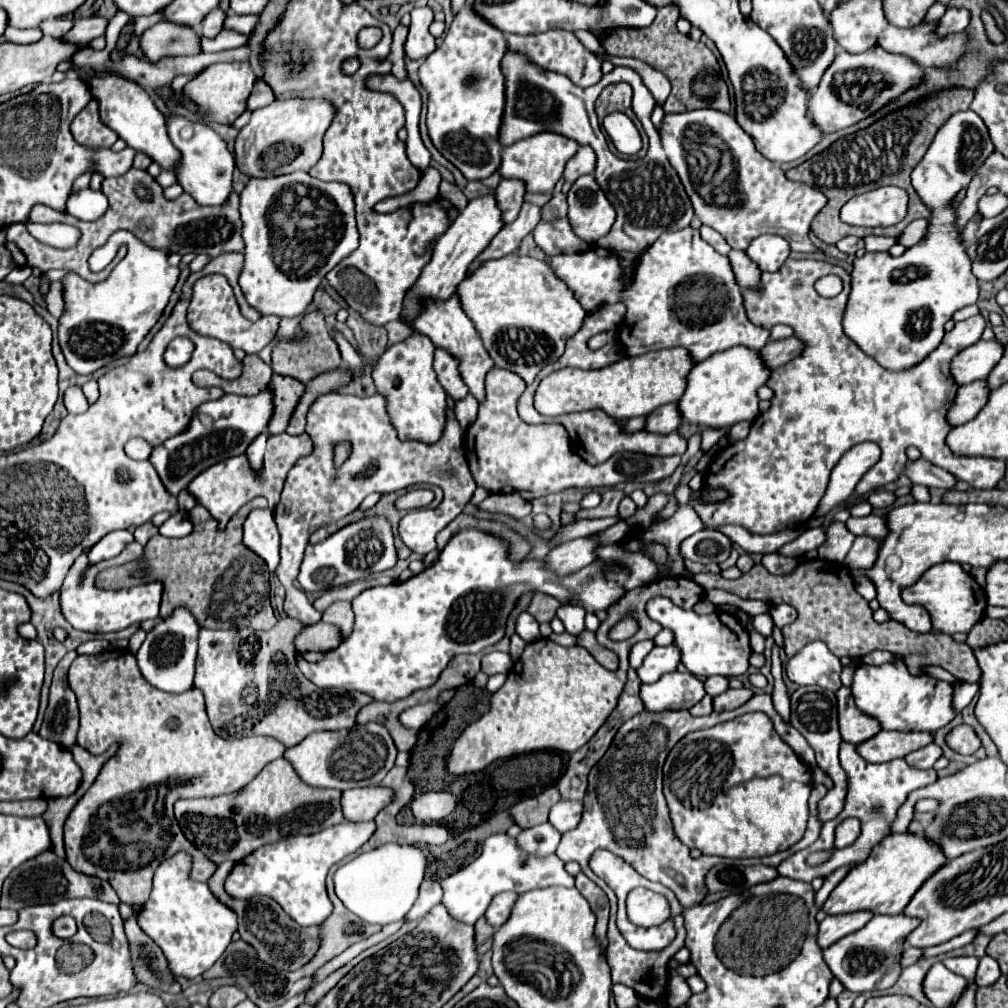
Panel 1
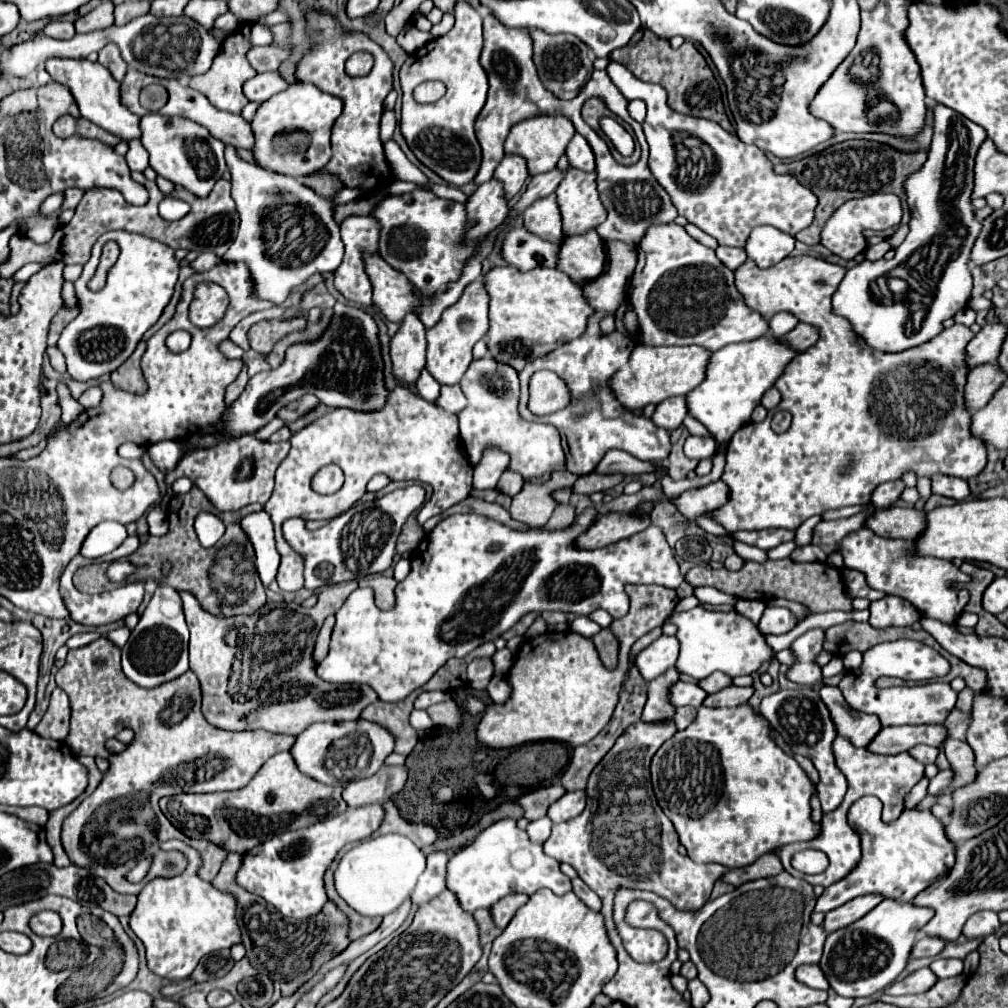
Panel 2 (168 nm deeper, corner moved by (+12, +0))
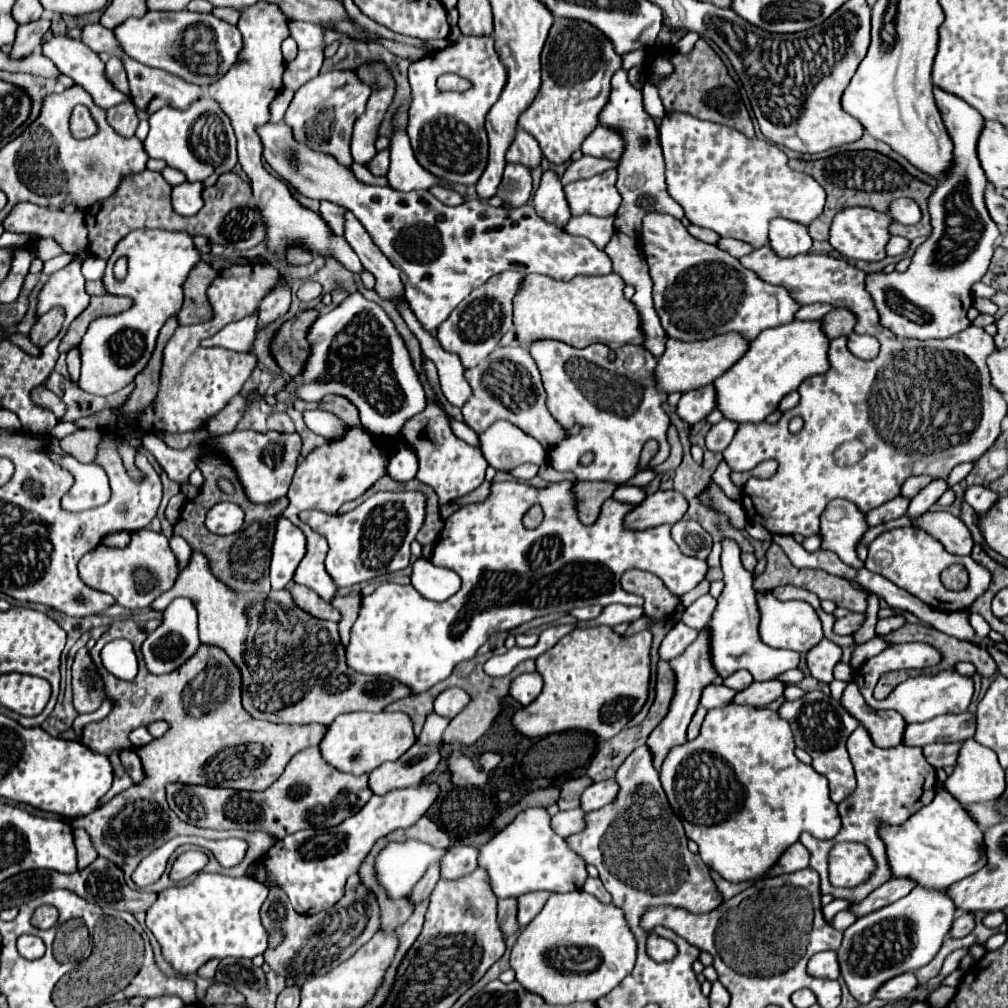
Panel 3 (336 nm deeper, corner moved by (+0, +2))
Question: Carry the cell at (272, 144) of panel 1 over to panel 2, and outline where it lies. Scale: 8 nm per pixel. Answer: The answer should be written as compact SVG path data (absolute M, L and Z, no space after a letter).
M293 83L285 91L273 95L269 101L265 101L255 119L251 121L251 127L255 131L255 149L253 155L257 163L265 169L285 173L291 177L303 177L307 173L321 171L329 159L331 159L331 127L333 121L343 111L343 101L321 93L317 85L309 83Z

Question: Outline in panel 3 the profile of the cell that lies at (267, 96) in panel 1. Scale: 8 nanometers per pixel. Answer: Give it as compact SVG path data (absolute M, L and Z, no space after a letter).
M291 21L291 37L299 45L299 55L287 63L283 71L283 87L297 91L303 83L313 79L323 63L323 31L319 25Z

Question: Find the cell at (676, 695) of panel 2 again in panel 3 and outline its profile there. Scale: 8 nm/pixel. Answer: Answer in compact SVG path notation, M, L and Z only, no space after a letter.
M711 683L711 685L707 685L707 687L703 689L701 705L703 705L705 709L713 709L713 707L729 705L735 693L737 693L737 691L725 687L725 685L713 685L713 683Z

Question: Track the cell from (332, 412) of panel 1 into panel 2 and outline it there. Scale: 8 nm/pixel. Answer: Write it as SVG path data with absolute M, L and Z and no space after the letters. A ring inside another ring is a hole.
M407 387L391 391L385 409L377 413L361 413L349 409L333 409L303 431L291 437L291 451L283 459L275 475L275 491L265 505L275 525L277 549L281 565L277 583L283 591L303 589L303 557L287 544L281 525L289 517L303 519L333 519L345 513L355 501L363 497L367 481L375 473L385 473L393 481L421 481L433 487L429 503L417 513L417 521L423 525L429 517L443 513L451 505L463 501L471 493L473 465L457 451L459 427L457 415L439 409L435 403L421 399ZM325 463L335 463L345 473L345 485L333 495L319 495L311 489L311 477Z

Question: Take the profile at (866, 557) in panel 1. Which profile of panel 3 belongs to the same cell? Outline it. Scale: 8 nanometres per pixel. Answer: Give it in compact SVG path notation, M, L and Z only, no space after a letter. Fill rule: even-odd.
M899 527L899 529L891 529L891 531L881 533L869 545L869 557L865 561L865 569L873 571L877 575L883 575L885 579L895 583L897 587L919 597L929 607L941 609L941 611L967 609L977 597L981 597L981 593L985 593L985 589L989 587L989 581L991 581L991 573L985 567L981 567L979 563L975 563L971 557L957 557L957 555L947 553L939 541L935 541L933 537L925 535L925 531L915 529L915 527ZM953 563L965 565L965 569L969 573L969 587L965 591L957 591L957 593L949 591L943 587L943 583L939 579L941 571Z

